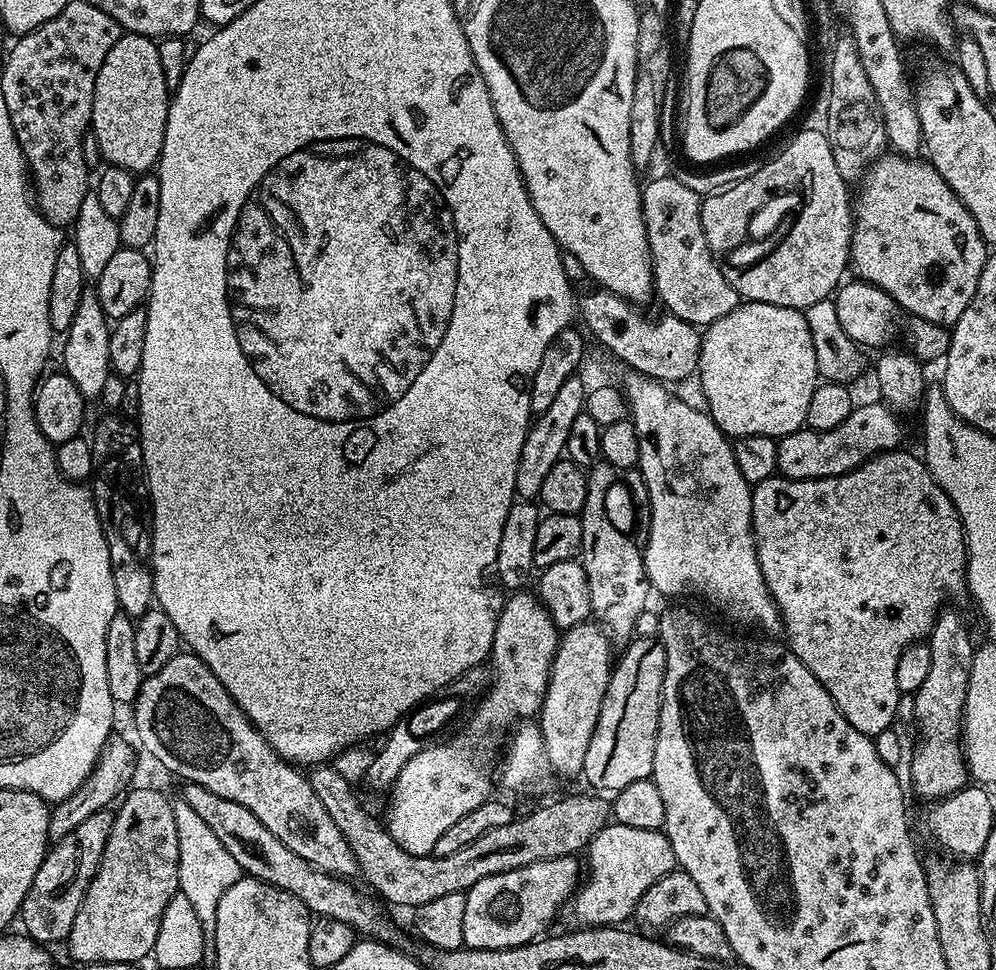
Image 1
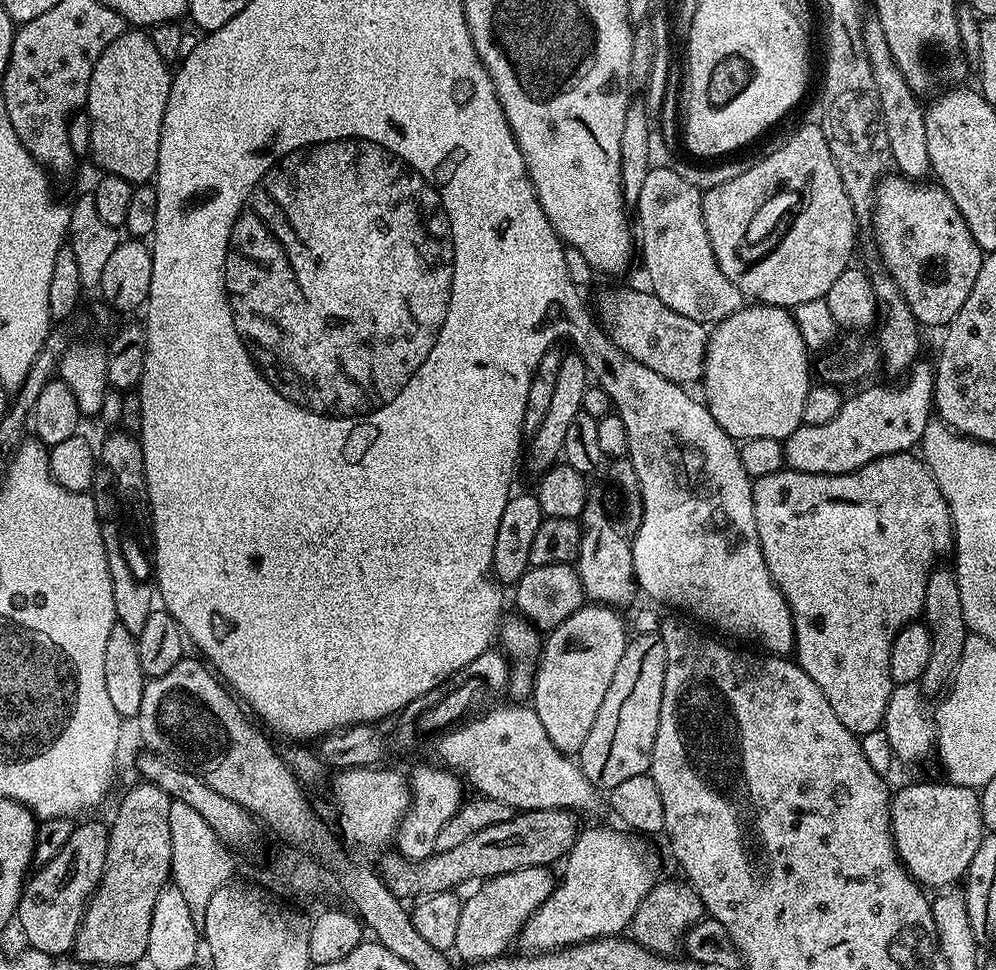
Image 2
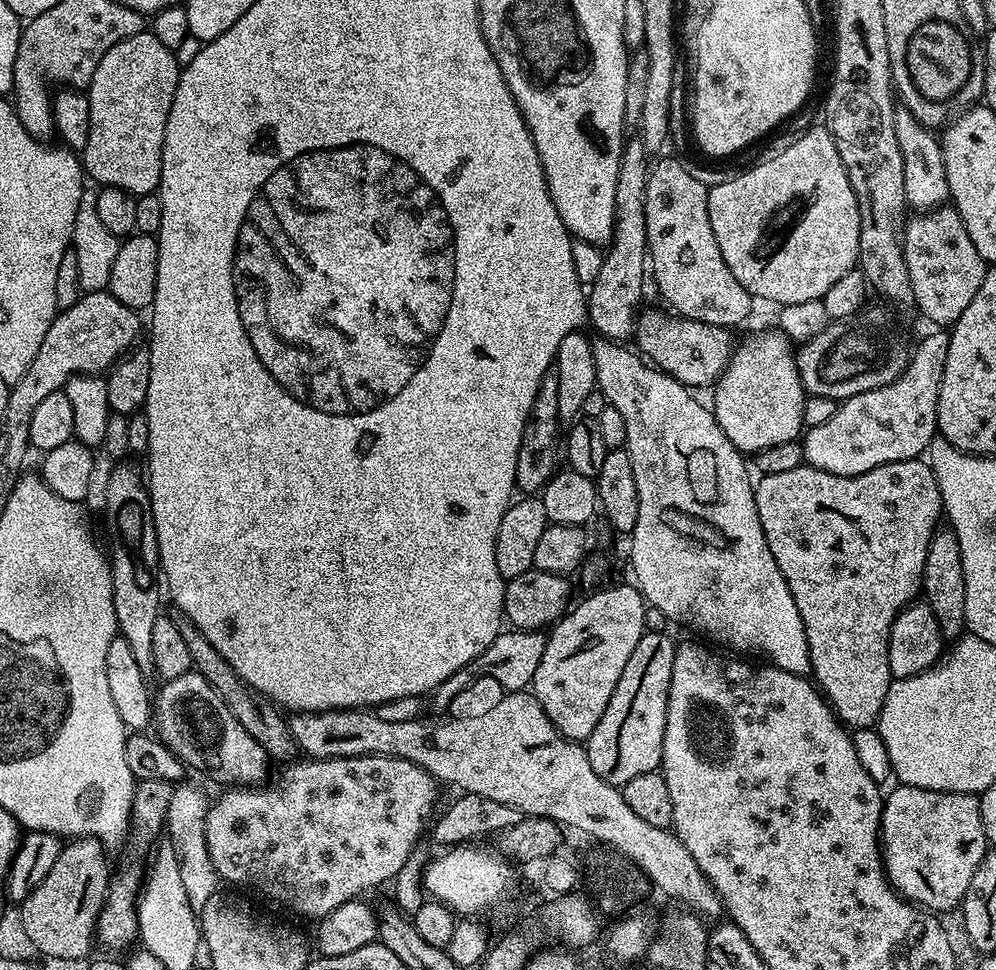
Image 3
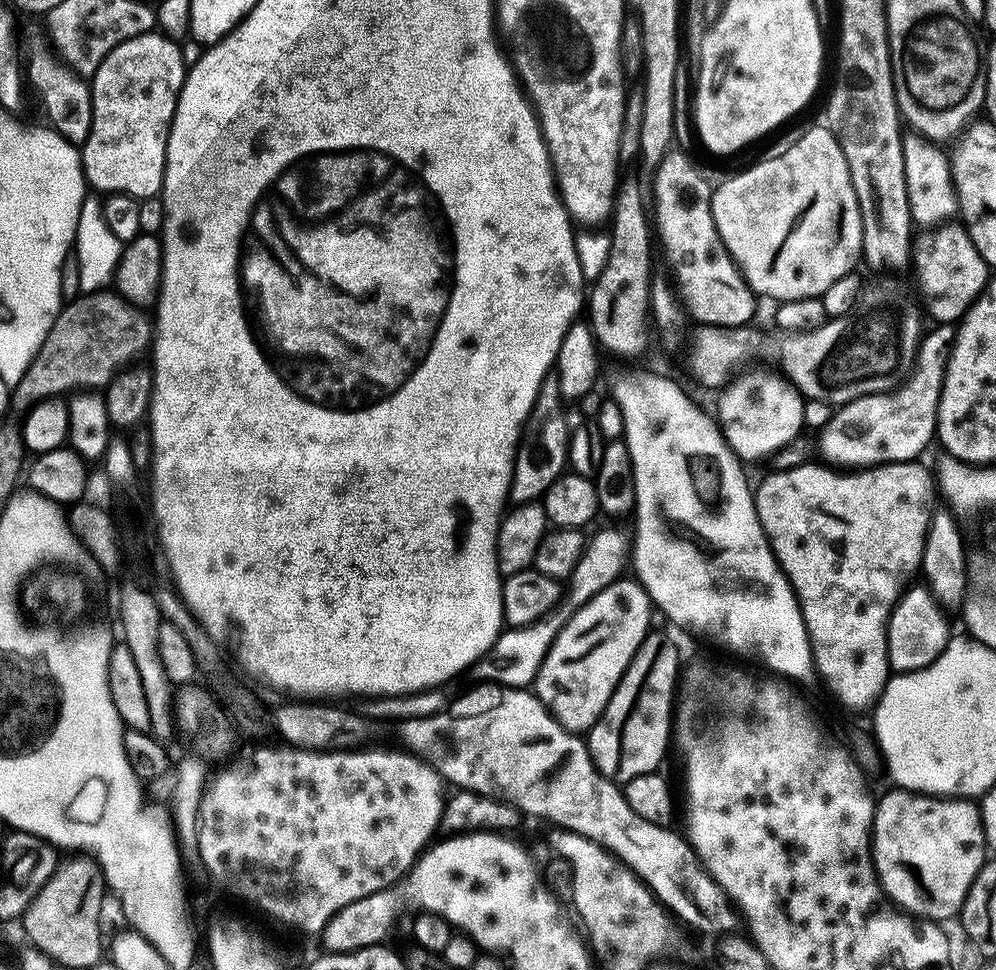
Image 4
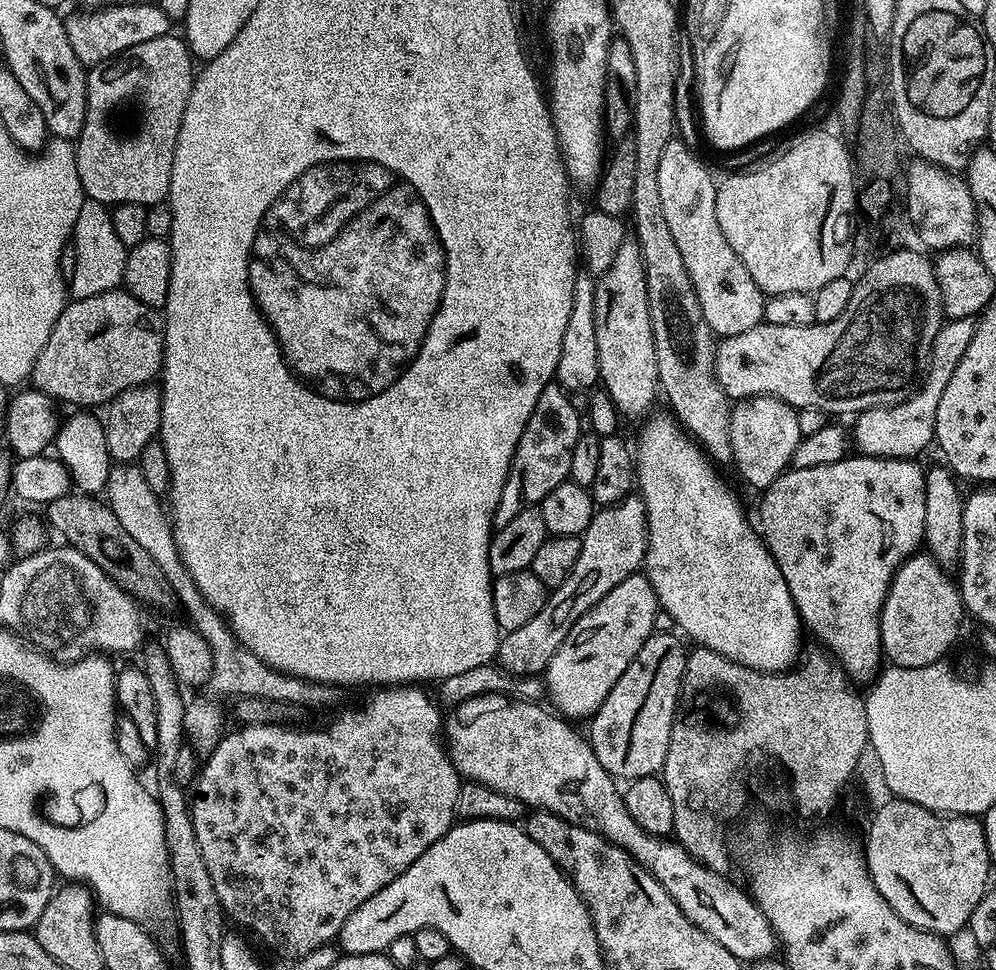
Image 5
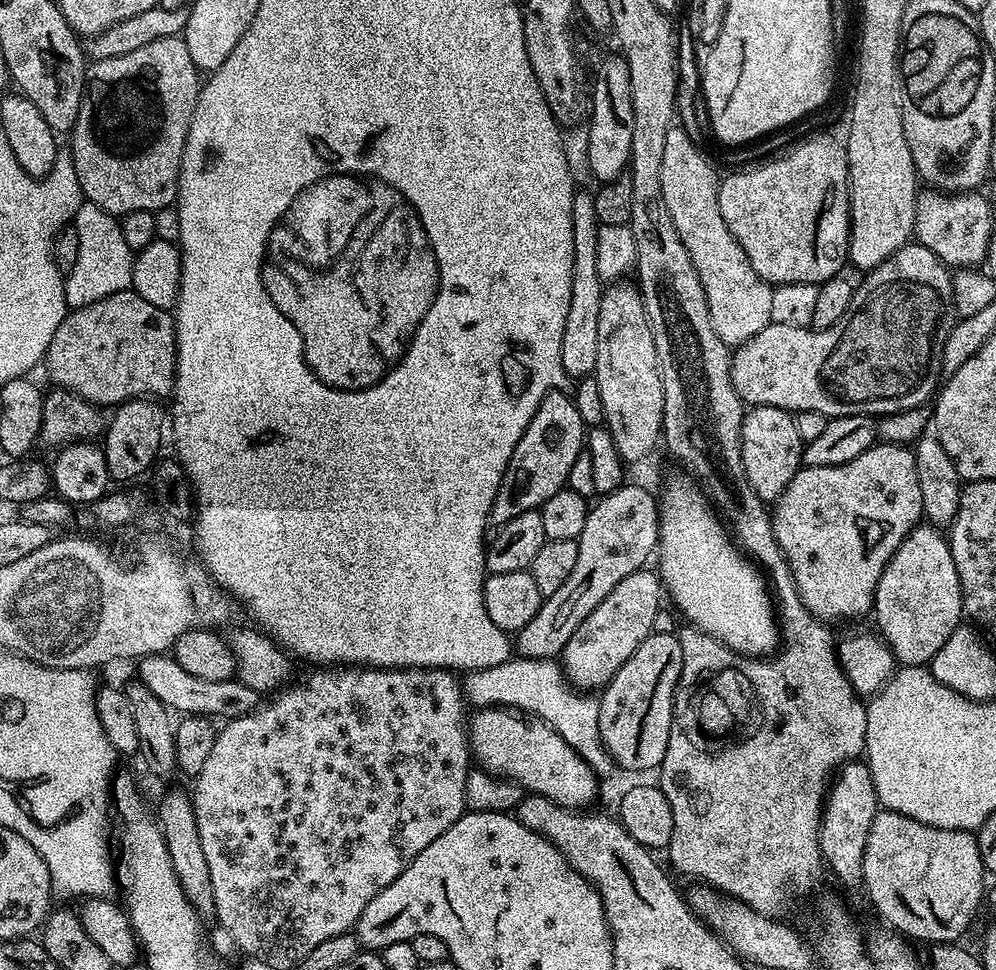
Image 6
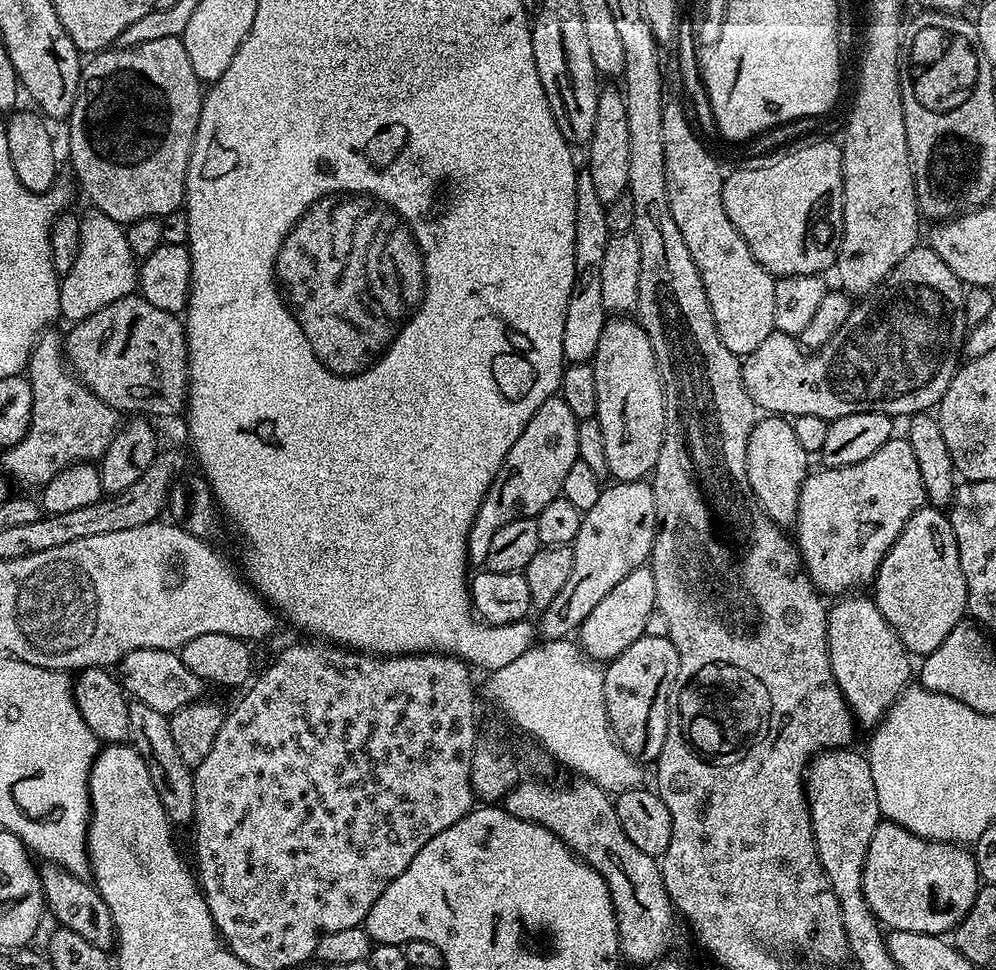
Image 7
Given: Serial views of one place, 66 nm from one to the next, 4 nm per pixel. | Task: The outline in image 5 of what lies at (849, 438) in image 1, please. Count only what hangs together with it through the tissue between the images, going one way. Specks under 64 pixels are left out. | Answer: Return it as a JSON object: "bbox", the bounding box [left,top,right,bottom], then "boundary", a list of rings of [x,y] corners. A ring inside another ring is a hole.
{"bbox":[852,318,976,458],"boundary":[[[972,318],[944,322],[940,333],[932,340],[932,357],[928,360],[929,372],[925,374],[920,389],[897,404],[880,404],[877,408],[868,408],[857,418],[856,425],[852,428],[857,453],[866,456],[916,458],[928,443],[933,443],[942,390],[946,390],[946,382],[950,382],[950,374],[954,374],[956,363],[962,358],[975,329],[976,320]]]}

